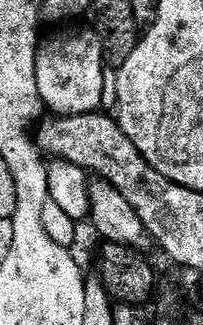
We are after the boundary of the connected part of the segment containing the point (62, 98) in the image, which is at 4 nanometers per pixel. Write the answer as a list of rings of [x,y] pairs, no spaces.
[[[73,30],[70,34],[53,34],[46,42],[44,39],[37,47],[35,76],[46,111],[57,116],[94,113],[101,105],[107,77],[107,63],[96,33]]]

